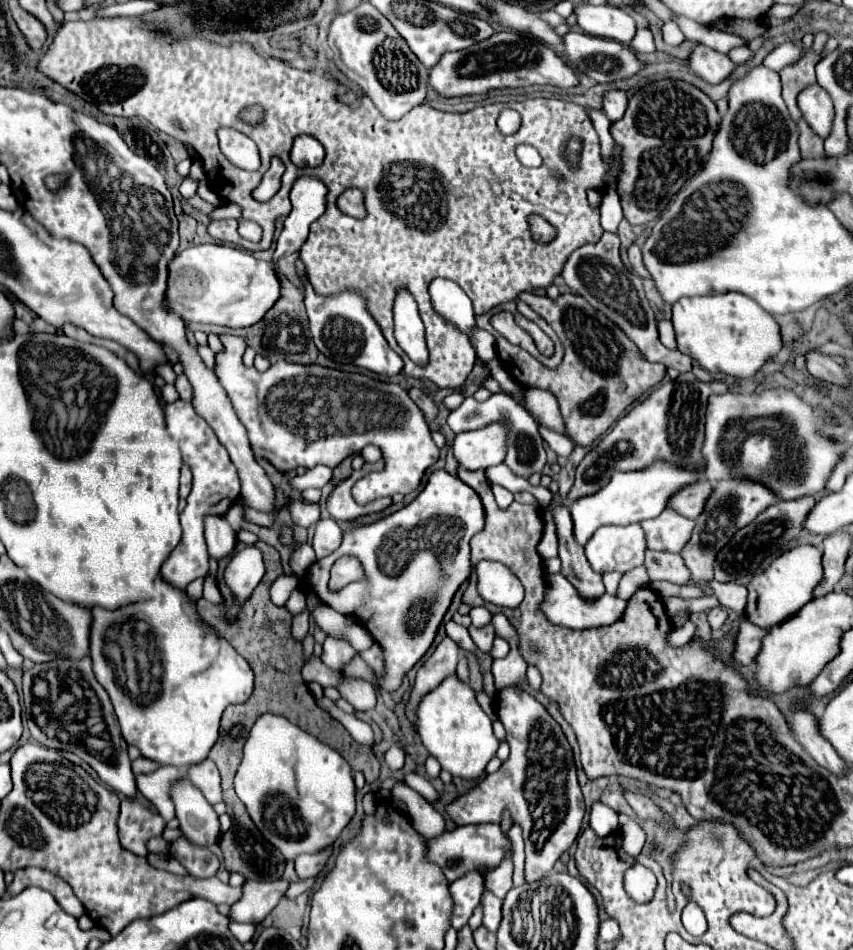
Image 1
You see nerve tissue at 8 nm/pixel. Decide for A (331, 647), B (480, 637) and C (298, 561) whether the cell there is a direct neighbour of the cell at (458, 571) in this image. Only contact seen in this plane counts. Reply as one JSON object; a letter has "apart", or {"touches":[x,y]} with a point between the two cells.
{"A":{"touches":[349,661]},"B":"apart","C":{"touches":[309,567]}}

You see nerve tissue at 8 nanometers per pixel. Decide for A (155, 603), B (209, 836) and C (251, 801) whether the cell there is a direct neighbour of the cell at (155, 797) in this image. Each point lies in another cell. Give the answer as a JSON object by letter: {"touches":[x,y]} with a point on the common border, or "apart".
{"A":{"touches":[172,765]},"B":{"touches":[170,796]},"C":"apart"}

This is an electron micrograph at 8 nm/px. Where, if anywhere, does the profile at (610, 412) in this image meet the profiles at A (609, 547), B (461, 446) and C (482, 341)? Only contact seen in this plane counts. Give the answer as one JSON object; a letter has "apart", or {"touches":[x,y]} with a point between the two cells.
{"A":"apart","B":"apart","C":{"touches":[493,337]}}

